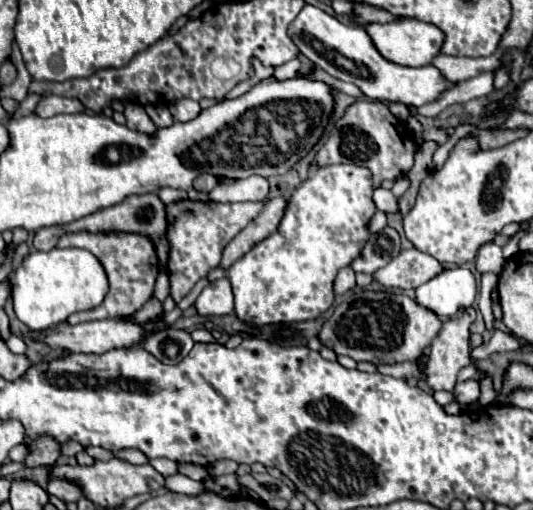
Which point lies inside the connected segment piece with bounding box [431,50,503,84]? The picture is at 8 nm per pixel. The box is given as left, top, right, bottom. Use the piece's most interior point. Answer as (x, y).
(453, 68)

